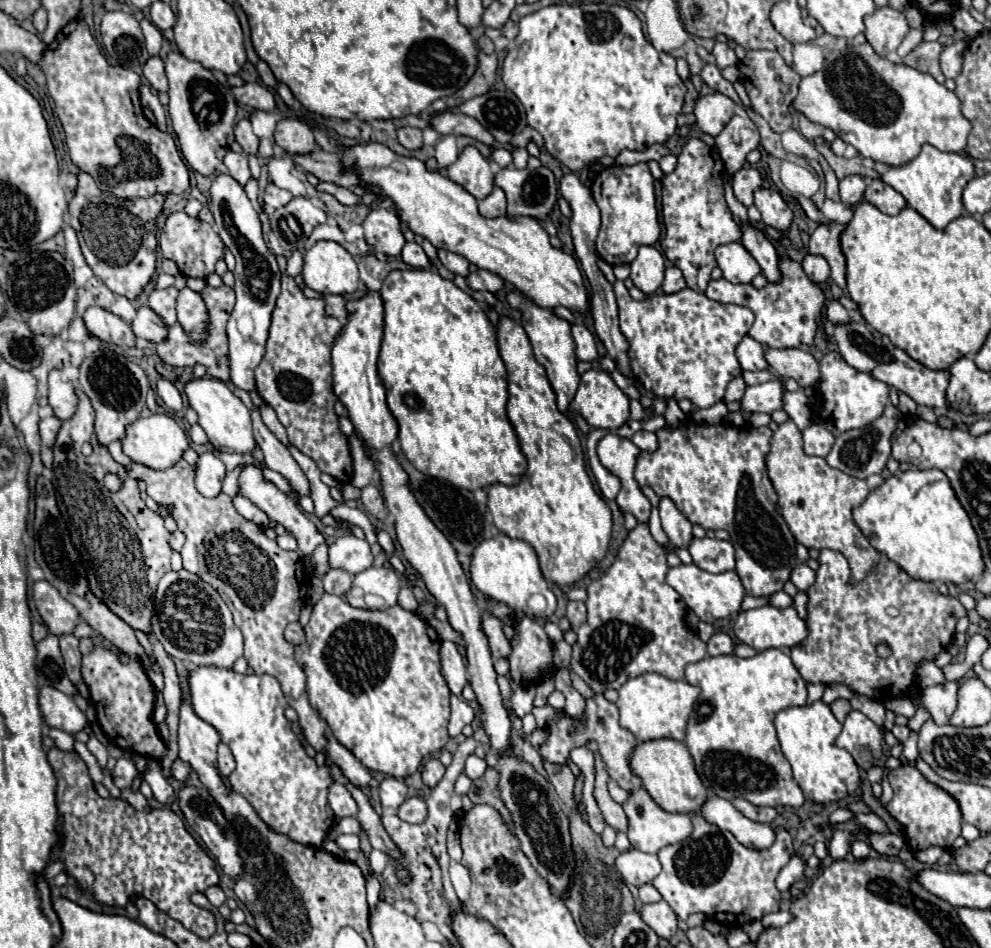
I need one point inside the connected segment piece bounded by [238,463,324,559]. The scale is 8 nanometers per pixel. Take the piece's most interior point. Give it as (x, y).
(278, 506)

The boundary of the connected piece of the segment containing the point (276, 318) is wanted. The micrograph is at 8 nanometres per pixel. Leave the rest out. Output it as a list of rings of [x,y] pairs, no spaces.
[[[282,277],[282,293],[272,313],[270,337],[266,353],[256,367],[256,389],[262,399],[276,411],[280,423],[286,427],[290,443],[316,461],[320,471],[332,475],[338,483],[352,481],[352,459],[346,437],[338,429],[338,415],[334,413],[336,397],[332,393],[330,349],[342,323],[324,315],[324,301],[306,297],[296,281]]]

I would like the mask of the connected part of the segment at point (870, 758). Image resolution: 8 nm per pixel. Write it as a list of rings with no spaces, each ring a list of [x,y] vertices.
[[[860,711],[848,713],[844,721],[844,729],[836,739],[836,745],[846,749],[862,769],[868,769],[880,761],[882,743],[884,739],[878,725],[872,723]]]

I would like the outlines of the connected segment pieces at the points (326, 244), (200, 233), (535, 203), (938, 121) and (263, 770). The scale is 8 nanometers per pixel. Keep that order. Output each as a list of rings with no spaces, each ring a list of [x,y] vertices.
[[[318,241],[304,253],[302,277],[306,287],[322,295],[354,293],[360,283],[352,255],[334,241]]]
[[[176,211],[168,215],[162,231],[160,231],[160,249],[166,259],[172,259],[180,273],[186,277],[200,277],[206,279],[210,273],[214,273],[216,261],[222,257],[222,239],[212,231],[212,227],[198,217],[188,217],[184,211]]]
[[[500,169],[494,183],[504,189],[508,199],[508,217],[524,215],[544,219],[556,203],[556,179],[550,169]]]
[[[868,43],[858,47],[848,45],[844,51],[834,51],[826,59],[824,69],[800,81],[800,91],[794,99],[794,107],[810,121],[832,129],[844,143],[856,147],[860,155],[886,163],[890,167],[906,165],[920,153],[922,145],[926,143],[934,145],[940,151],[960,153],[966,149],[966,139],[972,129],[970,121],[960,115],[960,101],[954,91],[948,91],[944,85],[936,83],[936,79],[928,73],[908,69],[906,65],[892,63],[876,55]]]
[[[192,667],[188,671],[190,705],[194,713],[210,723],[230,747],[236,769],[228,781],[232,791],[246,797],[256,813],[278,833],[320,847],[332,827],[328,789],[334,783],[328,765],[318,767],[308,757],[300,739],[292,733],[284,711],[288,707],[280,683],[272,675],[240,675],[222,667]]]

